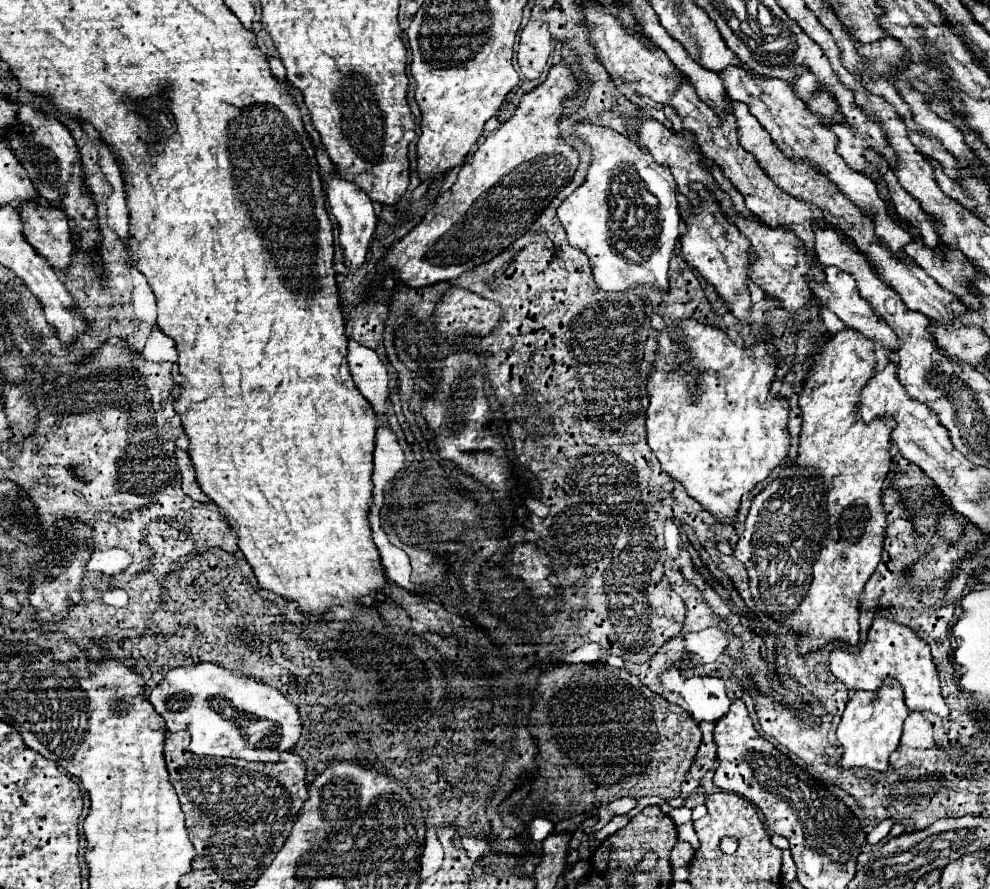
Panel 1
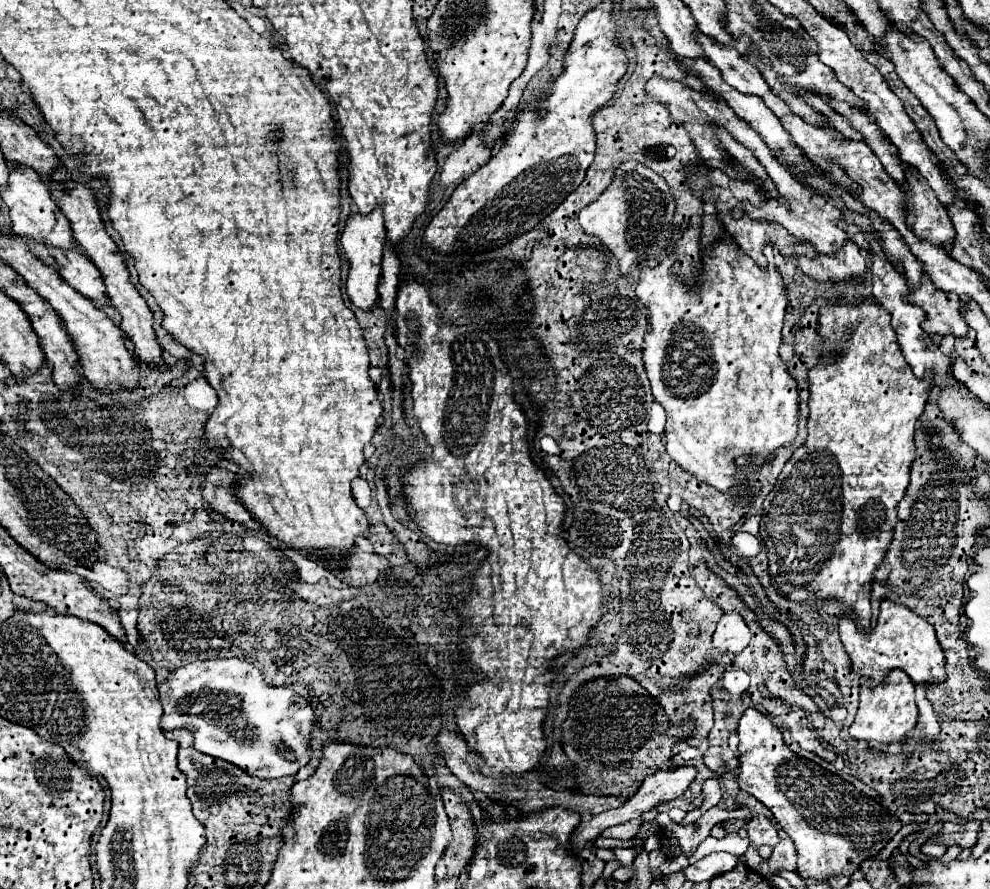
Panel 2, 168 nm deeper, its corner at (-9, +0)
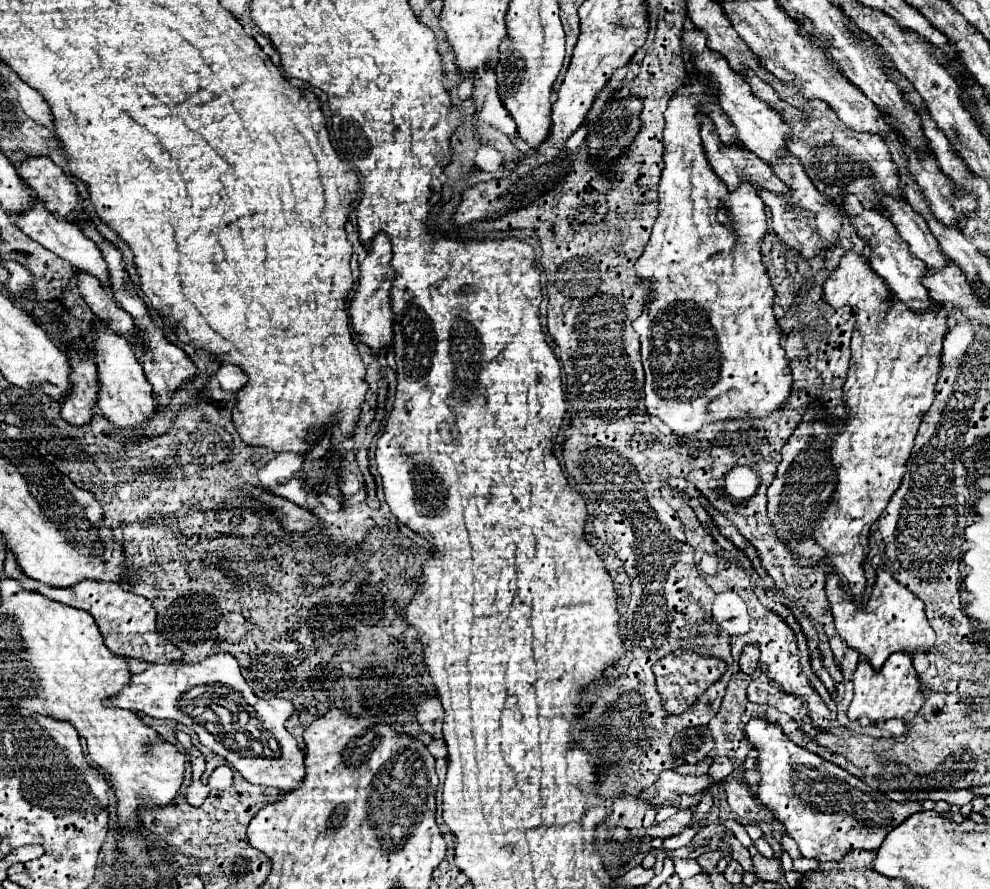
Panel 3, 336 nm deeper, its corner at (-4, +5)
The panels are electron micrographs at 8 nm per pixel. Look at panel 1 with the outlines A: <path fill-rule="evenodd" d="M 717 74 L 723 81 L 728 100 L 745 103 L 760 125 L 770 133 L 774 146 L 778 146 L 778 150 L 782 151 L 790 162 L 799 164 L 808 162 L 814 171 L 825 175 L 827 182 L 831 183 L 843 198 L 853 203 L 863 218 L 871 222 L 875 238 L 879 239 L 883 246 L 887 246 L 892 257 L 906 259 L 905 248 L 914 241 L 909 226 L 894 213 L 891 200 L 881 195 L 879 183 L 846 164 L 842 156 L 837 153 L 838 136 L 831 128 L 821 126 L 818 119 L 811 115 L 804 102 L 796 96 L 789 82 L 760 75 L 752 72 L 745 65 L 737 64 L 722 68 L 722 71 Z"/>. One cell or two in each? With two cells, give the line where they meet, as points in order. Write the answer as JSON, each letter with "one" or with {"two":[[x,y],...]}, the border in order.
{"A":"one"}

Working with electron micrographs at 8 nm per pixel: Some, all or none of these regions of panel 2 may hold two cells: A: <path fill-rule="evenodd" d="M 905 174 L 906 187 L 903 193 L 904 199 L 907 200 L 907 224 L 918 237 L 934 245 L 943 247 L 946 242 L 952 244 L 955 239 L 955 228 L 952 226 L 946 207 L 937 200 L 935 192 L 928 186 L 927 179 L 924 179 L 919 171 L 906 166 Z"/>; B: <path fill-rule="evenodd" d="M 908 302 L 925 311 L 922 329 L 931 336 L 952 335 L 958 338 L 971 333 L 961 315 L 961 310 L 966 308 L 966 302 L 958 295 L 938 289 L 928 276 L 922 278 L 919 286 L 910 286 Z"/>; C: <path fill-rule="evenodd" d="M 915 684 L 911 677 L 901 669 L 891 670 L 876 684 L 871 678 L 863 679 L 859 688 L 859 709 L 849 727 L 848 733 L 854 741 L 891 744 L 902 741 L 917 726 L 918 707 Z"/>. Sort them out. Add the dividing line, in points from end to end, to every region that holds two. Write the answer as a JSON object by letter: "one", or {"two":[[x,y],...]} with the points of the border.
{"A":"one","B":"one","C":"one"}

